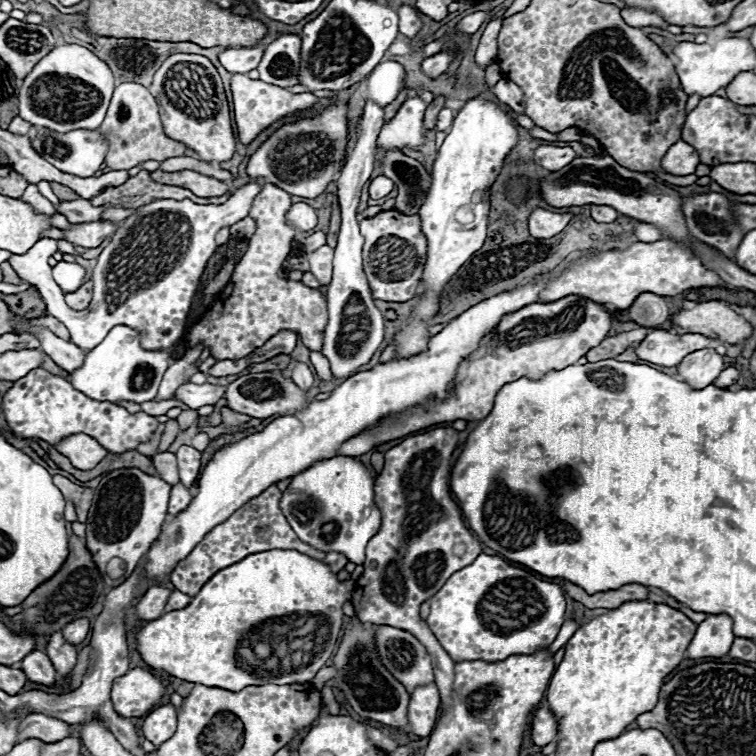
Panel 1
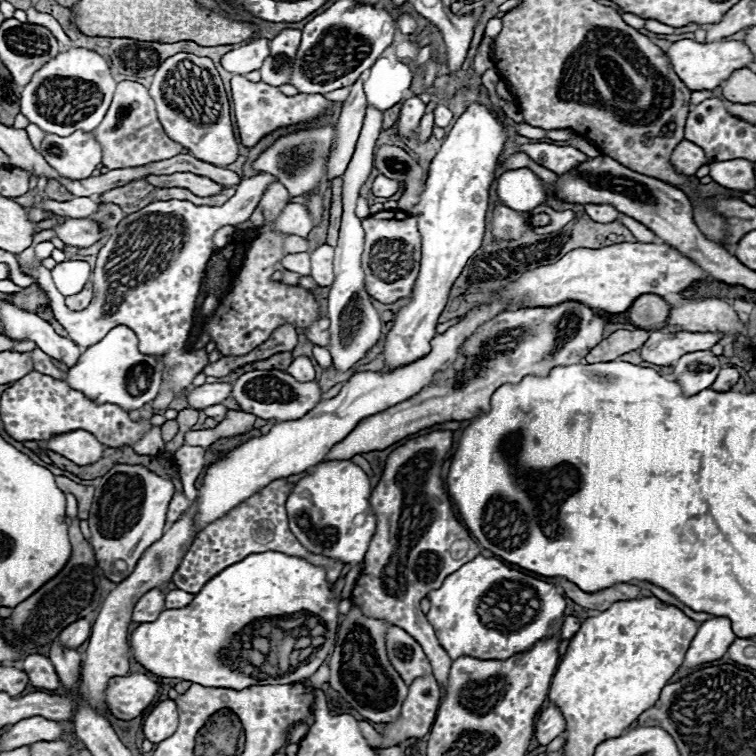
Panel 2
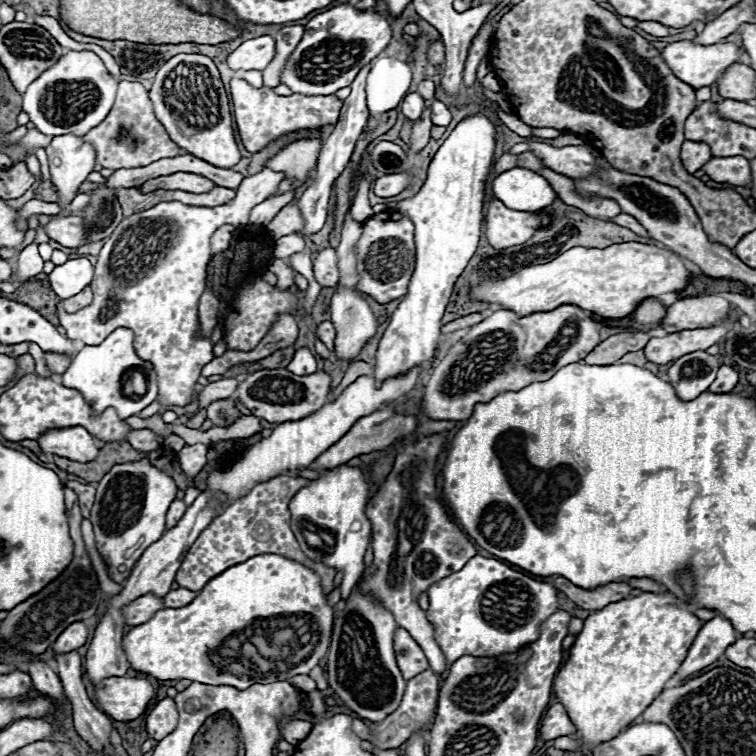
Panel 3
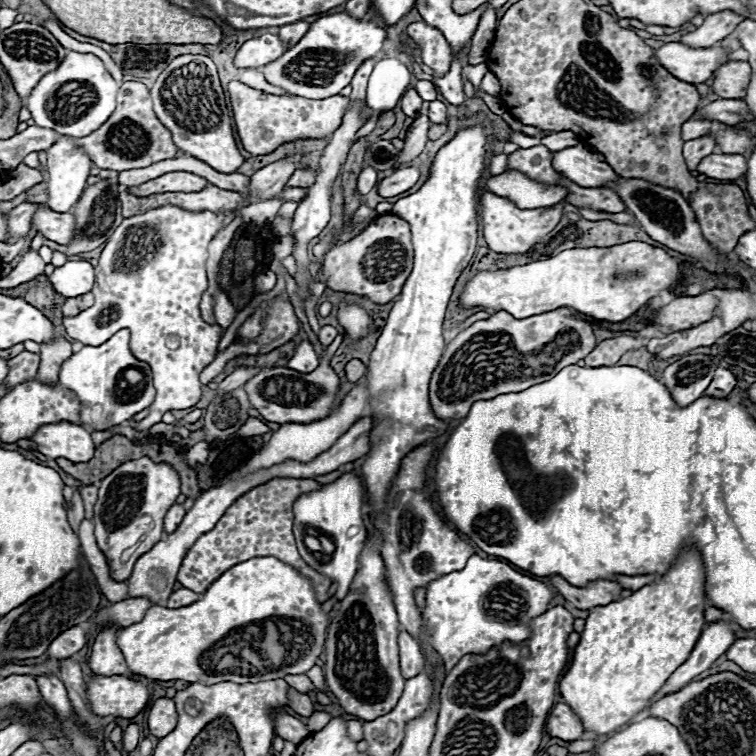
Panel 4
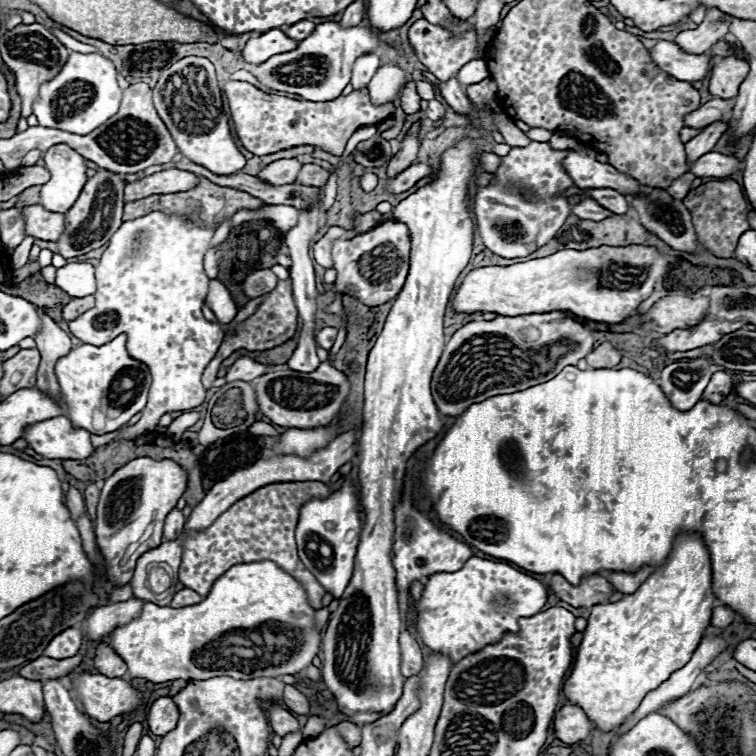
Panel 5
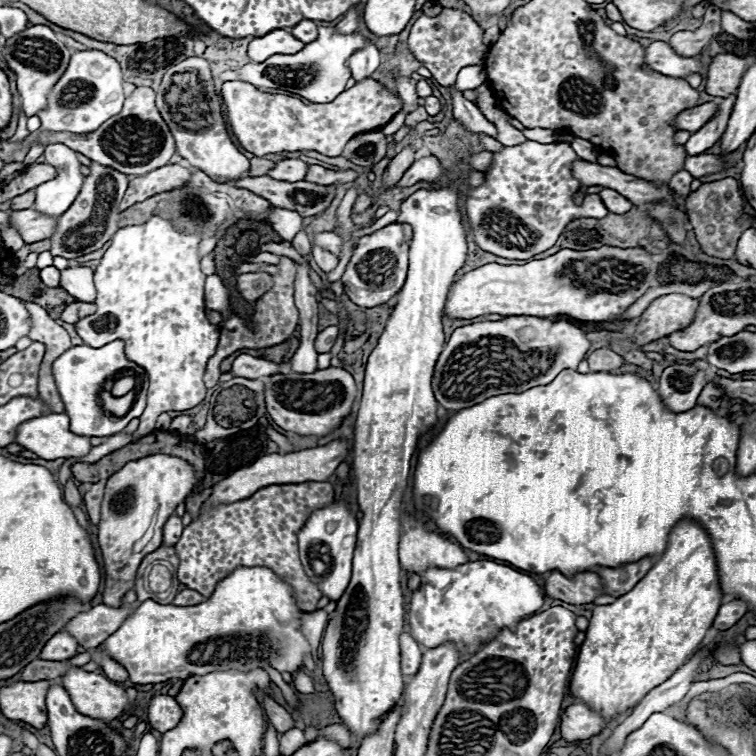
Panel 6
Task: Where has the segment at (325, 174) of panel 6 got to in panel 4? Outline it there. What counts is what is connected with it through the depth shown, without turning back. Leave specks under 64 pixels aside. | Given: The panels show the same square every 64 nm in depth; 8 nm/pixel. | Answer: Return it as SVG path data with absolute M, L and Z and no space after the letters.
M302 168L302 170L296 170L290 180L286 182L286 188L296 188L296 186L310 186L314 184L314 176L316 172L310 170L310 168Z

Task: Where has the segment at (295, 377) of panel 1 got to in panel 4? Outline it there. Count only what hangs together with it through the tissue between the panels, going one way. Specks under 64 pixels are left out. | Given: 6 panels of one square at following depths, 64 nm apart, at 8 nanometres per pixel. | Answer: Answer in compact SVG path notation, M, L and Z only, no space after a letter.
M302 342L298 348L296 348L296 354L292 356L292 360L288 362L288 368L296 370L296 372L312 372L314 368L318 368L318 356L316 352L312 350L312 344L310 342Z

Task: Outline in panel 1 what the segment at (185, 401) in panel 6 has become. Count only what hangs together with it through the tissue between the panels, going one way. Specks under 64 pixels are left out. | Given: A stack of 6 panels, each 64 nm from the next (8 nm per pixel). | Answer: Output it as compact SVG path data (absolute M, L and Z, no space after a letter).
M256 182L246 184L238 188L226 204L218 206L194 204L190 200L154 200L146 206L140 206L120 224L110 244L98 256L92 276L94 298L86 310L68 308L58 284L52 278L48 258L58 252L56 240L42 238L30 248L28 254L12 254L8 262L22 280L28 280L40 292L42 300L46 302L46 310L70 330L72 342L82 350L88 352L96 348L106 338L110 328L124 324L146 332L142 334L144 348L162 348L172 354L186 332L186 316L190 312L192 296L198 290L200 276L208 258L216 250L216 232L244 220L260 188L262 186Z

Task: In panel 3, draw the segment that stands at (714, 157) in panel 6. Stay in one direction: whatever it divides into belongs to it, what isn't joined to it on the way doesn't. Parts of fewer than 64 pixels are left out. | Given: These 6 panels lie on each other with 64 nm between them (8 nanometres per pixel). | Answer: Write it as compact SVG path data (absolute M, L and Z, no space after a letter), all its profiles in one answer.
M732 156L732 158L710 158L702 170L720 184L730 186L750 186L752 184L752 172L750 172L750 160L744 156Z

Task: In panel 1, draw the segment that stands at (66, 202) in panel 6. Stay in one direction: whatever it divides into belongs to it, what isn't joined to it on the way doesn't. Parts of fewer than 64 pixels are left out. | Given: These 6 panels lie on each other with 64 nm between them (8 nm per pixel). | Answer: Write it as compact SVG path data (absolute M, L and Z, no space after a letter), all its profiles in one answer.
M38 128L36 138L30 140L32 148L50 164L54 164L58 170L66 172L66 174L74 174L80 178L88 178L94 176L108 152L108 142L104 140L104 136L100 134L100 130L84 130L84 128L76 128L70 132L54 132L50 128Z

